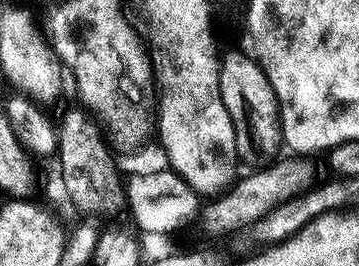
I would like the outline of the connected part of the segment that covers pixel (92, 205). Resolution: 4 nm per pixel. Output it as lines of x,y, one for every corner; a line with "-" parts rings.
81,109
68,110
59,124
57,158
60,157
62,187
69,201
80,211
92,215
106,215
125,208
127,204
125,186
118,179
109,144
103,137
95,120
87,121

